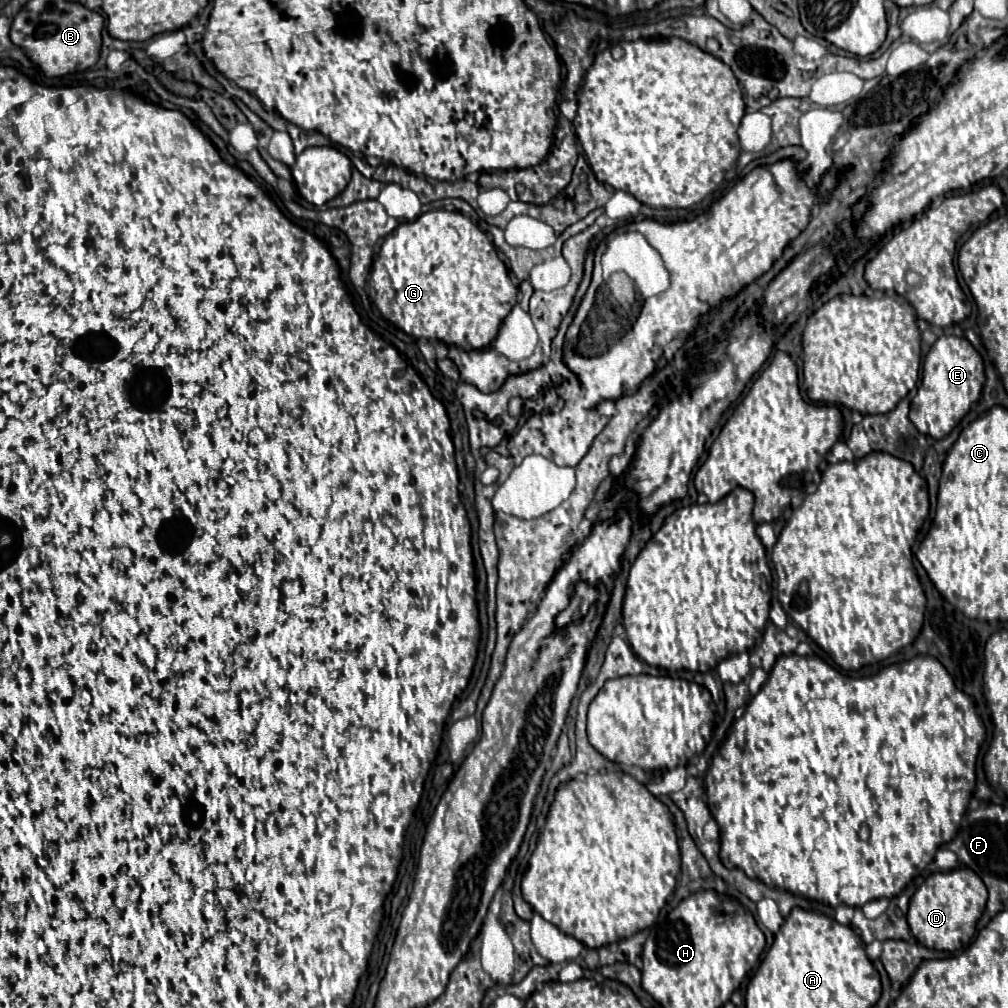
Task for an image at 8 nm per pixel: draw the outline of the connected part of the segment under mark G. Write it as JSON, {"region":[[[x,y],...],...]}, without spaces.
{"region":[[[448,210],[424,212],[418,220],[400,224],[386,236],[368,280],[368,296],[386,320],[414,338],[440,340],[446,346],[458,346],[466,352],[484,350],[498,336],[500,324],[518,304],[514,286],[492,240],[464,214]]]}

